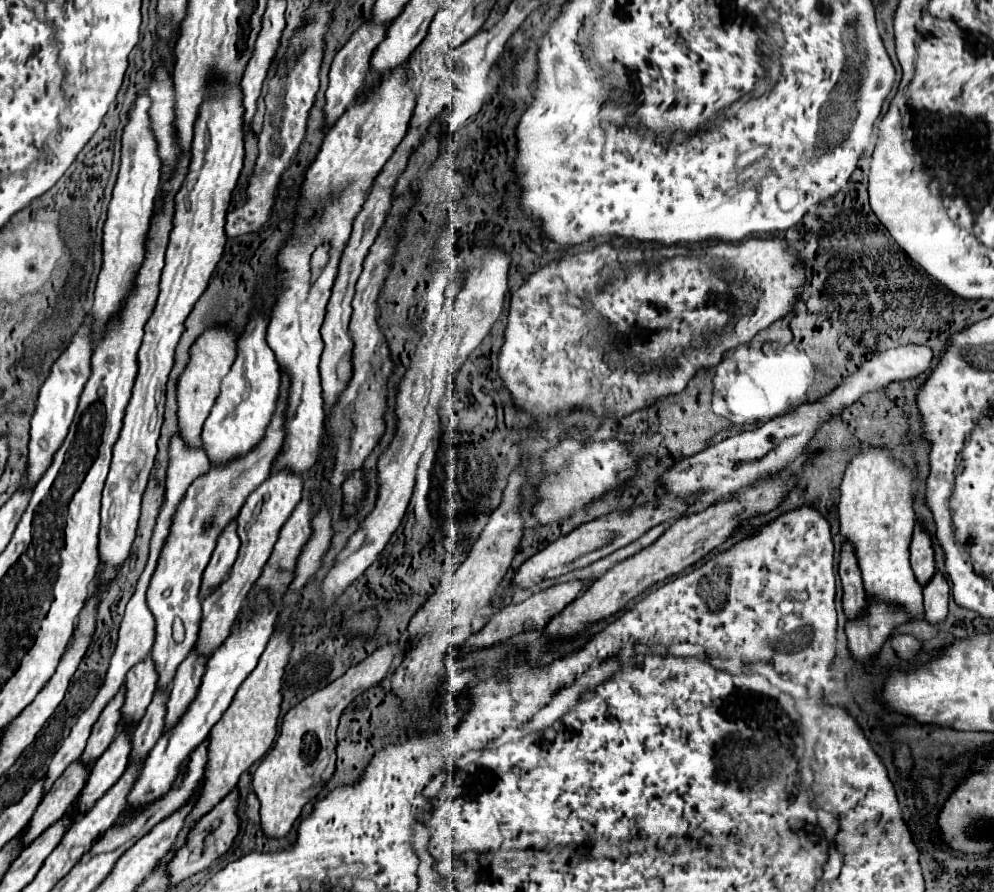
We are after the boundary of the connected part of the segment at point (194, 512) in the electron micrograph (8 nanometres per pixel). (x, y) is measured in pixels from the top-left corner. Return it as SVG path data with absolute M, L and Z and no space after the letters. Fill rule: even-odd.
M286 376L282 378L280 402L270 422L270 430L266 430L266 442L262 442L262 446L254 454L248 454L246 458L238 458L238 462L230 462L230 466L222 466L222 470L214 470L214 466L210 466L210 472L198 478L198 482L190 486L184 502L180 502L176 510L172 532L166 538L164 550L158 560L158 568L148 588L148 606L156 618L156 642L152 650L152 660L158 672L158 682L156 682L158 690L168 690L168 686L176 676L178 666L184 662L184 658L190 654L194 646L194 638L198 634L198 618L202 612L200 608L202 574L210 562L210 556L216 546L216 538L222 532L222 526L226 526L226 522L230 522L230 518L234 518L240 512L248 494L268 478L270 462L274 462L274 454L278 454L278 446L282 446L282 402L286 402L282 394L286 394ZM176 618L180 618L184 626L182 640L174 638Z

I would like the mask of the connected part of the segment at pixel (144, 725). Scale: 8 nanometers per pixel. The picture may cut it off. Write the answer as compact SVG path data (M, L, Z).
M154 692L154 698L152 698L144 718L140 720L140 724L136 726L136 730L132 734L132 742L130 742L132 750L130 750L128 766L138 766L148 758L150 750L162 736L162 718L164 716L166 716L166 694L162 694L162 698L158 698L158 692Z

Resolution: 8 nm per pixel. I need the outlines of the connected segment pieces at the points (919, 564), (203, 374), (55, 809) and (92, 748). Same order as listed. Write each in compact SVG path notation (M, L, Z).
M918 524L914 528L914 536L912 536L912 544L910 544L910 564L912 564L914 576L920 586L926 586L936 574L930 536L926 532L922 532Z
M230 326L206 330L190 348L190 362L186 366L186 374L182 374L178 382L178 420L182 438L192 446L198 446L198 432L202 432L202 422L206 420L206 414L210 412L210 406L218 396L222 376L230 372L234 358L236 358L236 344Z
M74 762L68 766L68 770L62 774L62 778L58 778L58 782L54 782L54 790L50 790L50 794L46 794L42 798L34 816L22 830L20 838L22 838L24 848L30 846L30 842L34 842L34 838L38 838L38 834L42 834L42 830L46 830L48 826L58 822L58 818L62 818L62 814L66 814L68 806L80 794L86 778L88 778L88 768L84 768L80 762Z
M124 688L110 700L110 706L106 706L106 710L102 710L98 722L92 728L88 744L80 756L80 762L84 762L86 766L90 766L94 760L98 760L102 750L106 750L106 746L110 746L110 742L118 734L122 702L124 702Z

